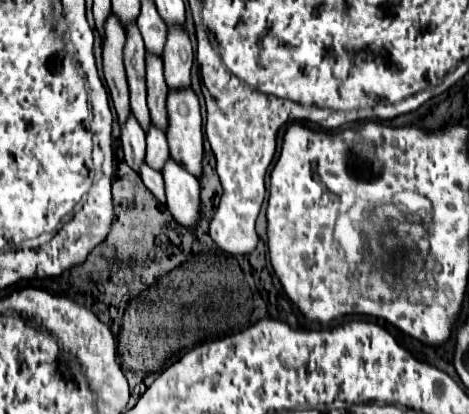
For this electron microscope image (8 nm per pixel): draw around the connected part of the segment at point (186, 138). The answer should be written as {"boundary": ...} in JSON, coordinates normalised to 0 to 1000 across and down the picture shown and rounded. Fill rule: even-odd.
{"boundary":[[[407,213],[360,217],[356,237],[360,314],[356,338],[365,382],[390,396],[416,430],[433,425],[433,290],[424,242]]]}

